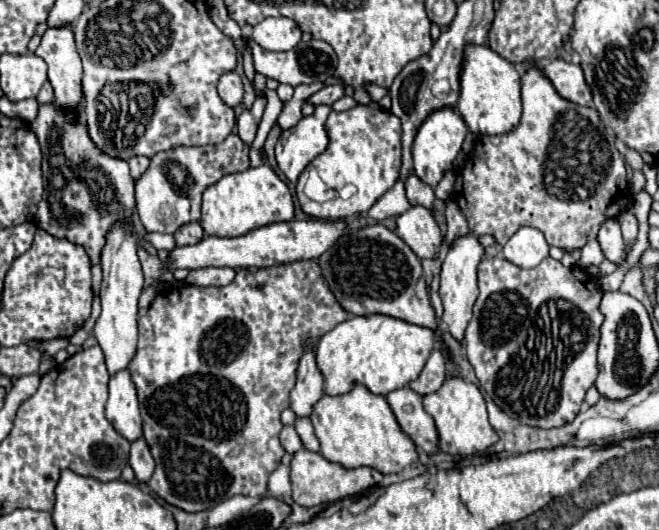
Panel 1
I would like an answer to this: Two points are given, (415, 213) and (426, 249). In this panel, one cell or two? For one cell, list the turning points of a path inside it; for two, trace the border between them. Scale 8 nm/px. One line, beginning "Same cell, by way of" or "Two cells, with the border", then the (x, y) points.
Same cell, by way of (411, 231)

